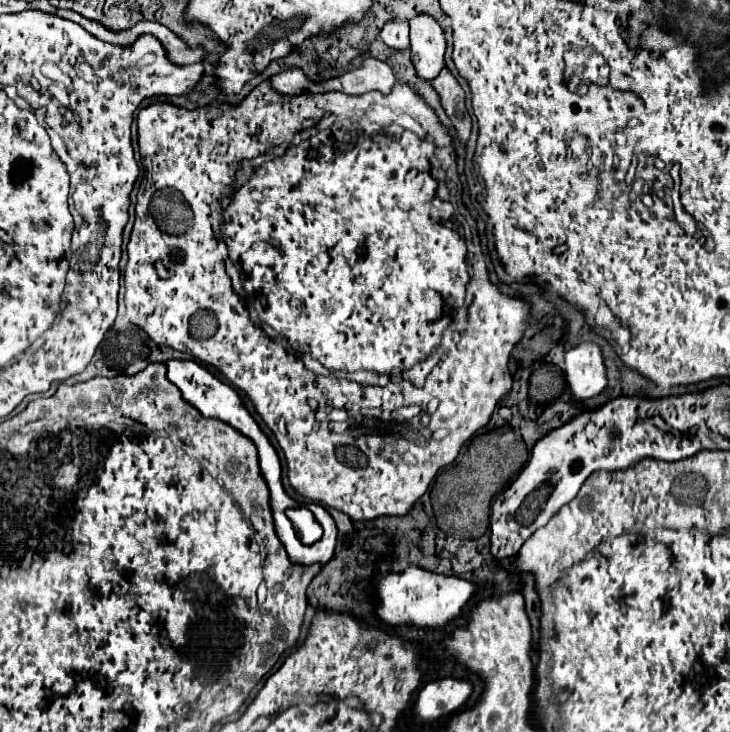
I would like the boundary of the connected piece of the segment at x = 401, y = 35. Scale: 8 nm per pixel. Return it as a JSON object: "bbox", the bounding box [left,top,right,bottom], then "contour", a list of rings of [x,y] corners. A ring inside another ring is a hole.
{"bbox":[379,17,409,49],"contour":[[[395,17],[395,19],[387,21],[379,35],[393,49],[407,49],[409,47],[409,19]]]}

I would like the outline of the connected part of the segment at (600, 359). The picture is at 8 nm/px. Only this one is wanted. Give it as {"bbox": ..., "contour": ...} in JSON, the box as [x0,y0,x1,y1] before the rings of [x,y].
{"bbox":[565,341,607,399],"contour":[[[583,341],[565,353],[565,375],[573,397],[589,399],[607,387],[603,351],[593,341]]]}

